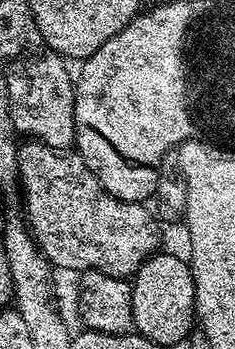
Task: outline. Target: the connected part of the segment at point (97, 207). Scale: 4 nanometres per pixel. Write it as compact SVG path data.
M27 140L18 150L18 176L21 196L26 196L25 220L38 242L38 248L50 260L51 266L129 278L159 248L160 225L155 214L151 210L150 214L143 202L125 201L112 195L99 183L77 152L53 149L39 141Z

